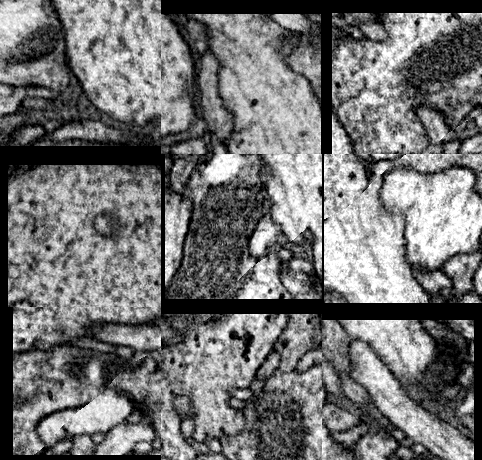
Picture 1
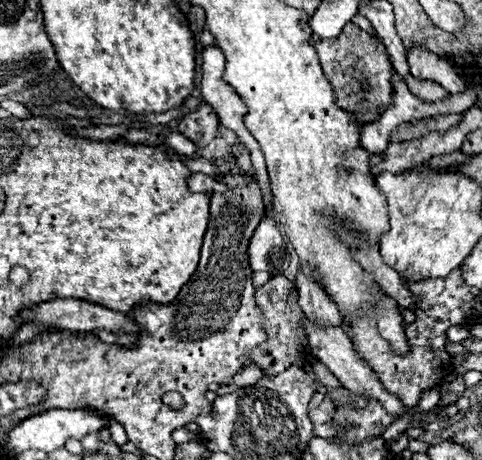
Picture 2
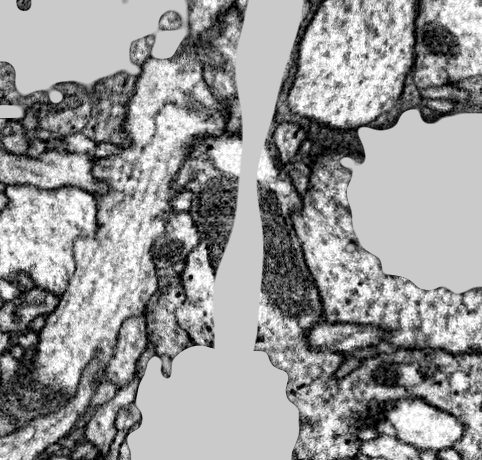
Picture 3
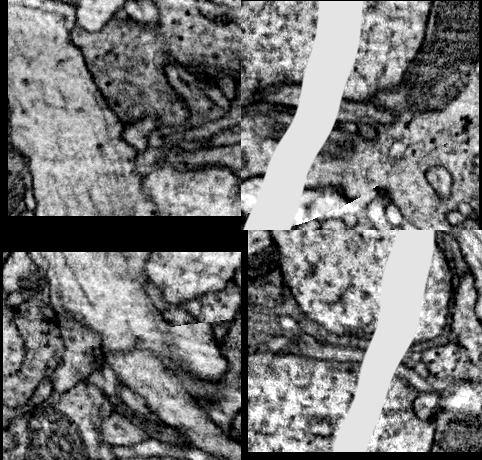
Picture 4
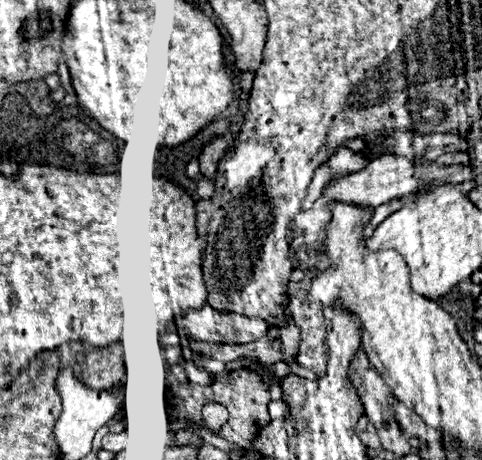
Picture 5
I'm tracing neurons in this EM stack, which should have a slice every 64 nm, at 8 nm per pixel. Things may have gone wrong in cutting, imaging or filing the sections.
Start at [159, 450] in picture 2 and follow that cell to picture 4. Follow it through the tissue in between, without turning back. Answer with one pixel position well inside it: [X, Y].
[444, 108]

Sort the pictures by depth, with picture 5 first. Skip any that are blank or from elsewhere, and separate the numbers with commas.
5, 3, 1, 4, 2

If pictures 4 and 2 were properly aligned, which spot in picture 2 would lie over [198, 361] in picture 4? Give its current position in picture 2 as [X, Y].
[390, 345]

